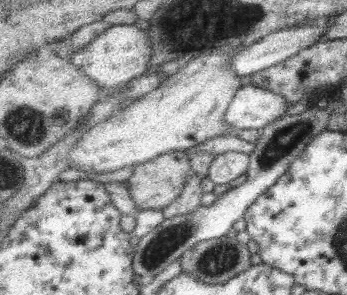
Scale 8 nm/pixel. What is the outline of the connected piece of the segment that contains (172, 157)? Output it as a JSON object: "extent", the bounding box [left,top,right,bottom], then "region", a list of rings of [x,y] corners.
{"extent":[127,151,192,212],"region":[[[174,151],[162,154],[155,160],[135,167],[127,185],[136,200],[136,207],[140,210],[153,209],[163,212],[168,209],[170,204],[178,200],[178,197],[182,196],[182,191],[190,178],[190,172],[192,172],[190,158],[187,151]]]}

